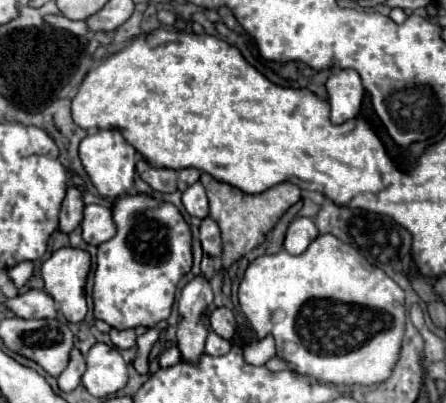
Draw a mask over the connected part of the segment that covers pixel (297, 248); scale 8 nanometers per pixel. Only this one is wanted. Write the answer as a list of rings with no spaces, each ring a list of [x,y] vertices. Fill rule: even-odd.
[[[297,217],[291,221],[289,229],[287,229],[287,235],[285,235],[285,251],[293,253],[293,255],[299,255],[303,253],[309,243],[319,235],[315,223],[309,219],[309,217]]]

